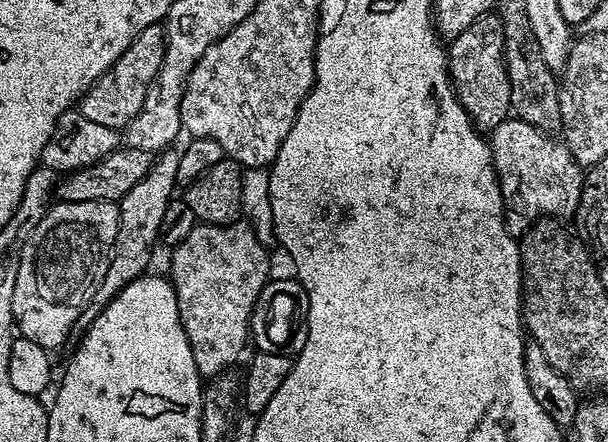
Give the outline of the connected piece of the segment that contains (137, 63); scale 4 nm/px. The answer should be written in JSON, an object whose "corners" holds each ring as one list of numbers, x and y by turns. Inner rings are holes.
{"corners":[[160,23,150,25,138,33,138,37,114,61,114,65,99,79,94,86,78,100,78,109,86,121,94,121,98,125,110,125,124,129,142,109,146,101,147,90,156,82,164,55,164,29]]}

